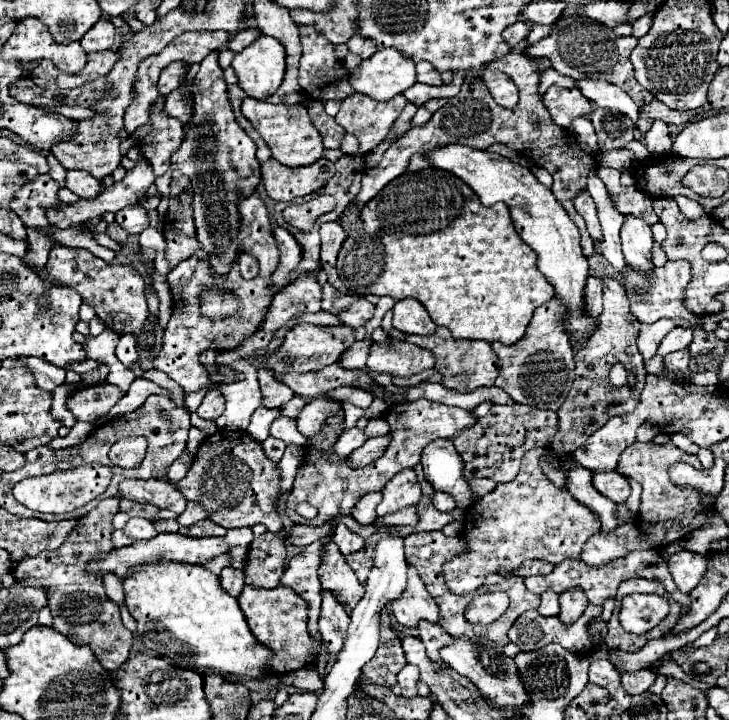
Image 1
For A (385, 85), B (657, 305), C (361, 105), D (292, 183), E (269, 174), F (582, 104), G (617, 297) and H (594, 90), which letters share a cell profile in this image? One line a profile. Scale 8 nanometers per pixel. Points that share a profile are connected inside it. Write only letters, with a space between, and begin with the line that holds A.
A
B
C
D E
F
G
H

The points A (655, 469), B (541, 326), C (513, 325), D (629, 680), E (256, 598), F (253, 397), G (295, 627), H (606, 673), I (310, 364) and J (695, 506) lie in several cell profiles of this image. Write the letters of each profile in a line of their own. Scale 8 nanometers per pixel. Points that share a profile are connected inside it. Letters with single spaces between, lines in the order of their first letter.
A J
B
C
D
E G
F
H
I

